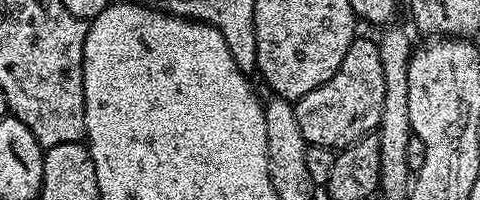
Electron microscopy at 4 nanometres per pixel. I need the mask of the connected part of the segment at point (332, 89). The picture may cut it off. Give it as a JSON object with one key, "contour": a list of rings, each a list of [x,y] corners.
{"contour":[[[363,35],[345,51],[337,75],[329,83],[321,83],[317,91],[309,91],[300,101],[294,102],[297,124],[308,145],[341,150],[357,139],[374,134],[379,128],[381,107],[385,103],[385,71],[381,71],[378,44]]]}

